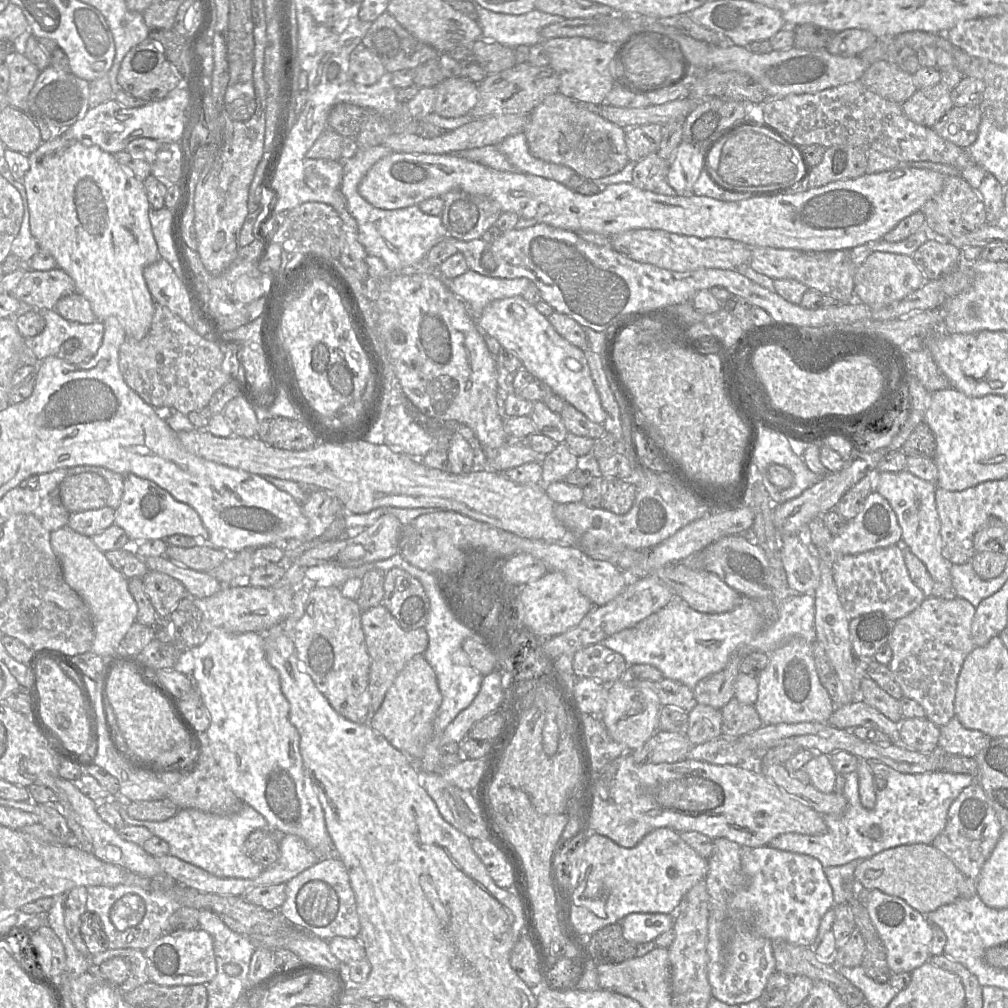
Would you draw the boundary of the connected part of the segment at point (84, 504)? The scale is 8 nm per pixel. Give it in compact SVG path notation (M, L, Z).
M84 472L67 476L60 484L59 494L63 506L72 514L107 506L110 487L101 475Z

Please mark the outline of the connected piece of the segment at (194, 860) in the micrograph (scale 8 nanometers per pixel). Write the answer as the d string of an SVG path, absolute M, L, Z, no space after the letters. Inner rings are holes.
M111 797L111 804L118 810L124 822L131 826L144 826L153 835L169 845L169 855L188 862L219 878L255 879L262 868L245 852L245 840L255 830L270 830L266 819L254 808L244 804L236 814L220 816L197 809L180 809L165 821L135 820L126 810L126 801Z

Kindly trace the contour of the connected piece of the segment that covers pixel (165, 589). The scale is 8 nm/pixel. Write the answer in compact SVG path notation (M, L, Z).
M149 571L142 580L143 591L159 618L169 618L178 602L189 596L183 584L167 574Z

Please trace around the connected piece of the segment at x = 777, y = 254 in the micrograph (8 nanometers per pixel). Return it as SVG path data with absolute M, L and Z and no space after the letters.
M770 247L753 248L749 266L760 274L772 279L794 279L808 288L823 295L831 296L840 302L850 302L854 298L856 266L850 255L850 249L807 252L794 249Z

